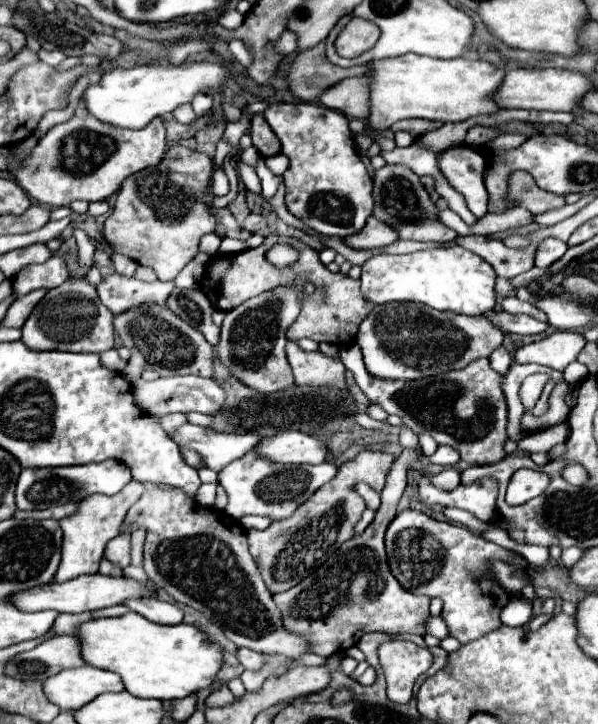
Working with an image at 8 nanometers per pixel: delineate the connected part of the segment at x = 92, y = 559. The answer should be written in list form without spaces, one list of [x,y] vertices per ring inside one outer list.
[[[130,481],[120,493],[106,497],[106,495],[90,495],[88,499],[80,501],[78,513],[64,517],[60,521],[60,527],[64,531],[64,541],[62,541],[62,559],[60,567],[52,579],[52,583],[62,583],[68,579],[74,579],[78,575],[90,575],[98,571],[98,563],[104,555],[106,543],[120,533],[120,523],[124,521],[126,511],[142,497],[144,485],[138,481]]]

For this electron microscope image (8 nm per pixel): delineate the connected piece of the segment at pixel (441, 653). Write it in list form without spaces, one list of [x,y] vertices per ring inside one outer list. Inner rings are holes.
[[[434,647],[434,649],[432,649],[432,655],[434,655],[434,665],[432,665],[430,671],[426,673],[426,677],[436,675],[436,673],[438,673],[440,669],[444,669],[446,663],[448,663],[448,653],[446,653],[442,647]]]

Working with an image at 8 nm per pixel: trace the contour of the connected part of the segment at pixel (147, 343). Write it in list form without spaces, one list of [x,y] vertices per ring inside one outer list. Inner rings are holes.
[[[140,305],[114,317],[114,331],[122,343],[132,351],[132,357],[121,372],[124,379],[134,383],[144,369],[158,371],[160,375],[214,375],[214,347],[204,339],[200,331],[176,317],[170,309],[160,305]]]

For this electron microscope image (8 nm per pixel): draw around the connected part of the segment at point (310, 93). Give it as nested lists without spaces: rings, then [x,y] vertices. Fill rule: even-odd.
[[[320,41],[316,47],[298,53],[294,65],[288,71],[288,85],[290,93],[302,101],[316,101],[326,89],[340,83],[346,77],[360,77],[366,75],[368,67],[350,67],[342,69],[332,65],[326,59],[326,45]]]

